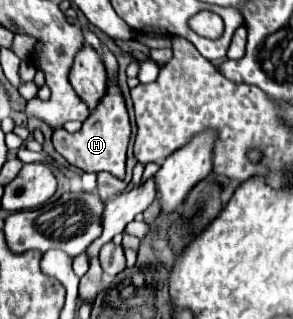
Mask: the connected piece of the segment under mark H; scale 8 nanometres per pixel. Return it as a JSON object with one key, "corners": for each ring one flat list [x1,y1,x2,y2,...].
{"corners":[[108,82,108,92,102,98,100,106,90,112,88,120,82,124,80,132,66,132,64,128,56,130,52,136,54,148,62,154,72,166,84,172,106,170,114,176,126,176,126,148,130,140,130,120,124,106,124,98,114,82]]}

